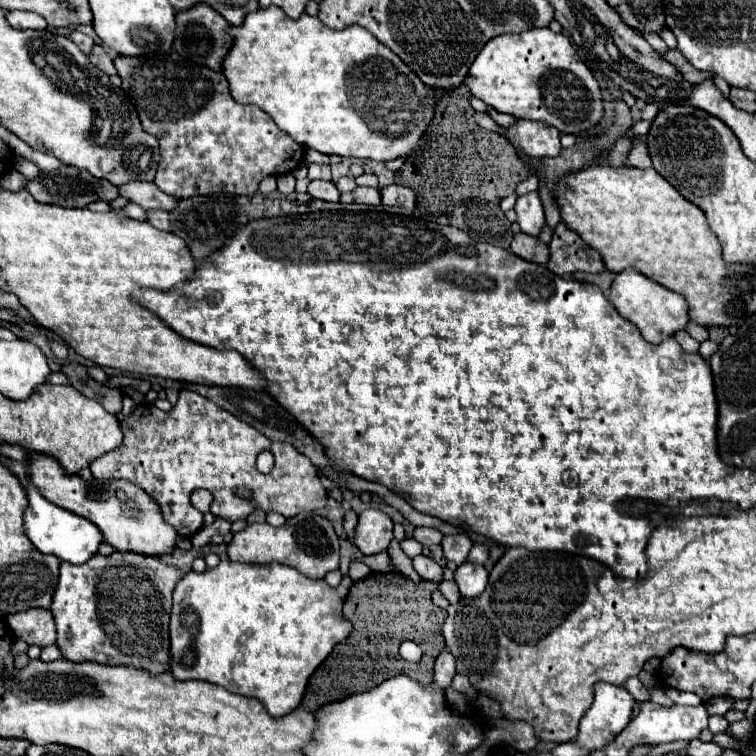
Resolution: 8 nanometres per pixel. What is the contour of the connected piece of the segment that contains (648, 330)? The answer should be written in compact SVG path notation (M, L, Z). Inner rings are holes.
M634 267L624 269L622 273L616 275L616 279L612 281L610 301L618 309L618 313L630 323L634 323L640 329L642 337L650 343L660 343L668 335L674 335L676 331L684 329L688 323L688 307L686 307L684 297L648 279Z

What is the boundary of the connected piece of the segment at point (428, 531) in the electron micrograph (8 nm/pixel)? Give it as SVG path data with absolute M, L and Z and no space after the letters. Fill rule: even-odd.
M416 527L414 539L418 543L422 543L424 547L430 547L430 545L438 545L442 541L442 533L438 529L432 529L432 527Z

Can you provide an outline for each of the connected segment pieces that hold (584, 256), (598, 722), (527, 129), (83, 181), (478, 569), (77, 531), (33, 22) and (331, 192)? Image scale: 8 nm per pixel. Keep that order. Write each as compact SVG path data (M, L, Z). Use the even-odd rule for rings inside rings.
M560 221L552 233L550 261L546 263L546 267L556 275L566 275L574 271L600 273L604 269L604 261L596 249L588 247L576 231Z
M596 683L594 703L580 721L574 743L580 749L600 749L610 743L632 717L636 699L630 691L610 683Z
M518 119L508 127L510 141L530 157L556 157L560 153L560 131L542 121Z
M62 165L60 169L50 171L50 173L40 173L40 177L34 181L28 181L26 187L38 203L58 205L58 207L86 207L94 201L112 203L120 195L118 185L112 185L106 179L96 179L94 175L90 175L84 169L76 169L76 167L68 167L68 165Z
M462 563L456 569L456 585L462 593L462 597L478 597L482 595L482 591L488 585L488 571L482 565L474 565L474 563Z
M26 473L26 481L28 481L28 487L26 487L28 507L24 511L24 529L26 529L28 539L34 543L34 547L38 551L52 553L60 561L68 561L68 563L74 563L74 565L86 563L98 551L98 547L102 543L100 529L94 523L90 523L88 519L78 517L76 513L70 513L70 511L50 503L48 499L44 499L42 493L34 487L28 473Z
M8 11L6 13L6 19L8 19L8 23L14 29L46 29L46 21L38 13L30 13L30 11Z
M310 181L308 193L314 199L322 199L322 201L338 201L338 197L340 197L340 193L332 181Z

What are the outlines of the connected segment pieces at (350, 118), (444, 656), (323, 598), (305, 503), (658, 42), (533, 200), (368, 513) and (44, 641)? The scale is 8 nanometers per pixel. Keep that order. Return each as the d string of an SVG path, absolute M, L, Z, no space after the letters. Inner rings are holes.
M270 5L266 9L258 9L250 15L246 15L244 23L240 27L228 27L228 33L234 37L234 45L230 49L230 55L226 55L226 63L222 63L222 73L226 75L230 83L232 97L238 103L252 103L258 105L262 111L266 111L276 125L292 135L300 145L308 149L316 149L326 155L338 155L338 157L356 157L356 159L372 159L372 161L388 161L388 159L408 159L414 151L420 147L420 139L426 133L426 127L434 119L434 97L430 95L430 87L426 87L420 77L384 43L380 43L370 31L366 31L360 25L350 25L346 29L330 29L326 27L318 17L310 17L302 13L300 19L290 19L280 7Z
M444 647L442 653L436 657L434 683L438 683L442 689L446 689L452 683L454 673L456 673L456 655L448 647Z
M222 561L204 573L186 573L174 587L170 615L170 675L176 681L202 679L232 693L258 699L274 717L300 705L308 677L330 655L334 645L350 635L350 621L342 617L342 603L353 581L345 575L337 588L310 579L286 565L240 565Z
M182 389L176 405L168 413L164 413L158 407L148 405L148 403L138 405L120 423L120 429L124 433L124 443L118 449L104 453L96 461L92 461L90 463L92 475L96 479L128 479L128 481L136 483L138 487L146 489L146 493L162 507L166 521L172 523L174 529L182 537L192 537L202 527L202 513L198 509L194 509L190 503L190 493L194 489L208 489L214 497L210 513L214 517L228 519L230 523L246 519L256 509L260 509L264 513L276 511L284 517L294 517L302 511L318 511L326 505L326 499L328 499L326 489L322 487L322 483L318 479L318 471L310 463L310 459L306 459L302 453L294 451L294 447L290 447L288 443L270 443L270 439L266 439L262 433L254 431L254 427L242 423L240 419L230 415L226 409L214 405L210 399L206 399L194 391ZM266 449L270 449L274 453L276 463L274 463L272 473L262 475L256 469L256 455ZM238 487L246 487L252 493L252 497L246 499L246 497L236 495Z
M639 33L658 53L664 54L668 51L668 46L664 40L656 33Z
M532 191L532 193L526 193L526 195L518 197L514 209L518 213L520 229L524 233L536 237L540 233L542 225L544 225L544 209L542 209L542 203L540 203L538 191Z
M380 509L362 511L354 531L354 541L365 556L386 551L392 541L392 519Z
M26 609L6 617L10 629L16 637L28 645L54 645L56 643L56 625L50 609Z

